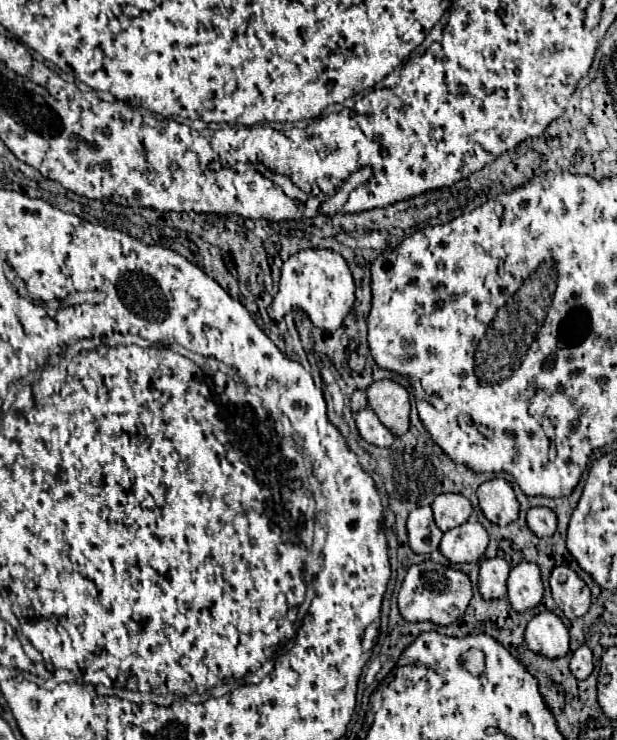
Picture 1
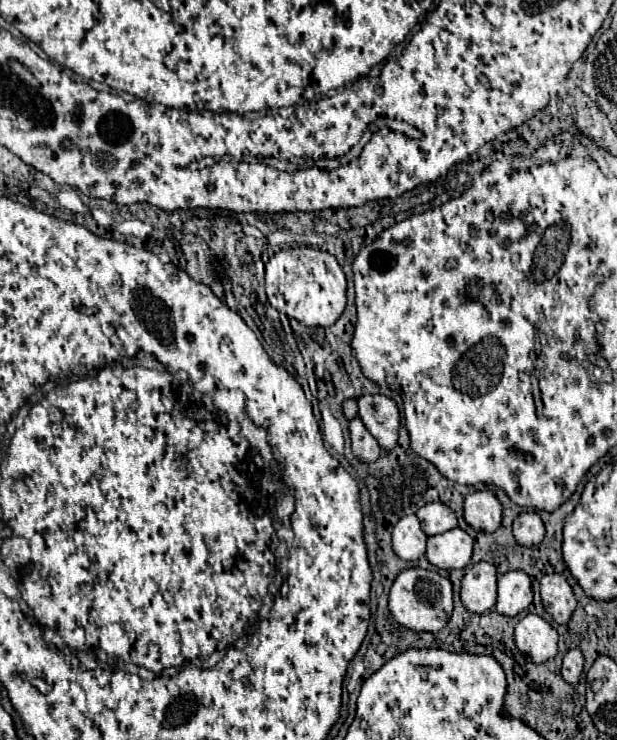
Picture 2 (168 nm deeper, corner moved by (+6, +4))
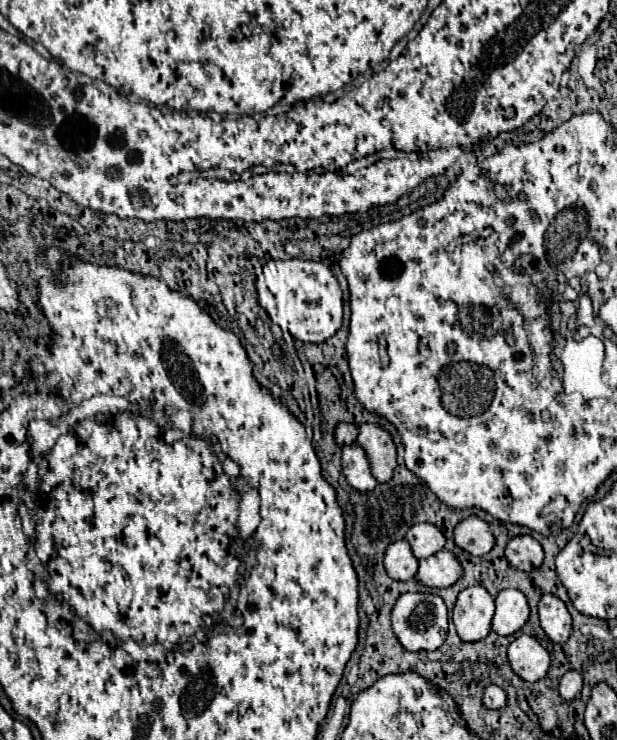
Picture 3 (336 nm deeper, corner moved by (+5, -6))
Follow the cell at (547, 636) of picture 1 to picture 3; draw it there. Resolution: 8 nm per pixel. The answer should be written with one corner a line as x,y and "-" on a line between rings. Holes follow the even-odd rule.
534,635
516,637
508,647
508,661
512,671
528,683
542,679
550,667
550,655

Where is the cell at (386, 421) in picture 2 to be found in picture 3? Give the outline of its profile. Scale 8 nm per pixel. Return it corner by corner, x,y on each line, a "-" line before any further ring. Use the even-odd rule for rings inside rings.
362,425
356,443
364,449
374,479
388,483
396,469
396,447
390,433
376,425

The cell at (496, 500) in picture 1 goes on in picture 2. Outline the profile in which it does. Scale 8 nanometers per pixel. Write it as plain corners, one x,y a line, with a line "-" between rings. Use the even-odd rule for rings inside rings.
475,491
465,497
465,521
473,529
483,529
487,533
495,531
503,519
503,505
493,491

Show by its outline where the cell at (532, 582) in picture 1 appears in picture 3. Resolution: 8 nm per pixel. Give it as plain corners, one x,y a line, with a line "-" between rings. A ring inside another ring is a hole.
504,589
494,599
496,613
492,617
492,631
498,635
514,635
520,631
528,621
528,603
522,591
516,589

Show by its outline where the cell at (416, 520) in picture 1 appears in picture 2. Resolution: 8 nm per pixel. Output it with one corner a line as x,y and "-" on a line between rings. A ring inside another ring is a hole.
405,515
393,529
393,551
405,561
417,561
425,553
427,535
415,515

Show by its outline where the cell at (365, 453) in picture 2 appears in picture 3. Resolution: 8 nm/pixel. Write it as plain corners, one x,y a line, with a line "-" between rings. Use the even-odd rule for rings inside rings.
360,445
342,447
342,473
348,481
348,485
360,493
372,491
376,487
376,479
372,479
368,459

